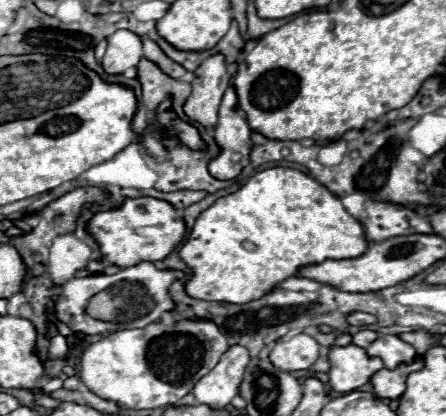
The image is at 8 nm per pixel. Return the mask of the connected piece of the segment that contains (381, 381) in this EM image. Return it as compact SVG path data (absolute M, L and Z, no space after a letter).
M417 356L413 362L409 364L399 364L397 368L389 370L389 368L381 368L373 374L371 384L373 384L373 392L379 398L389 398L389 400L397 400L403 392L405 392L405 380L411 372L423 368L423 358Z

